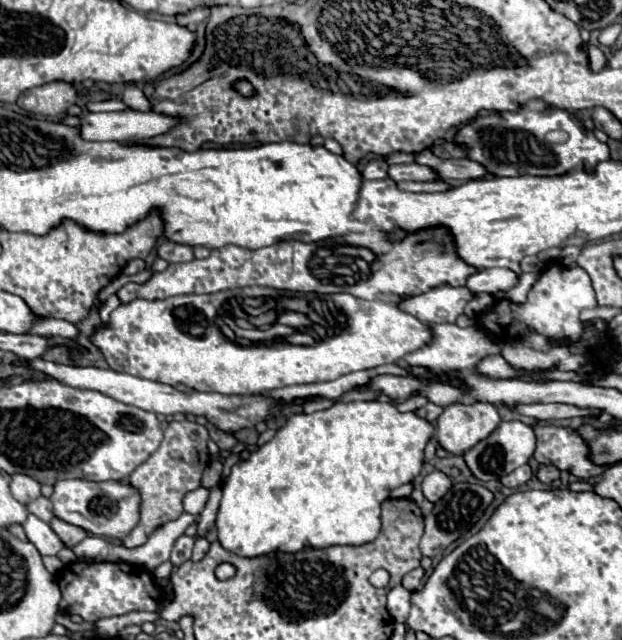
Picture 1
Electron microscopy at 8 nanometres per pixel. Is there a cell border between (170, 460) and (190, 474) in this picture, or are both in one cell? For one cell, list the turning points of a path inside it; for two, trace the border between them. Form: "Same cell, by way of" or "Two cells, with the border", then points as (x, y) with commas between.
Same cell, by way of (181, 465)

